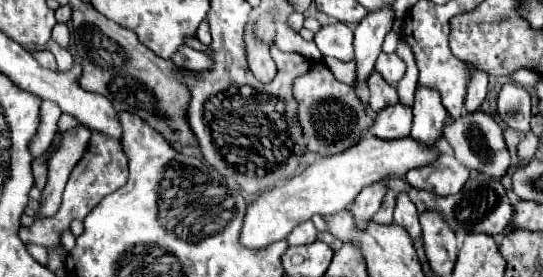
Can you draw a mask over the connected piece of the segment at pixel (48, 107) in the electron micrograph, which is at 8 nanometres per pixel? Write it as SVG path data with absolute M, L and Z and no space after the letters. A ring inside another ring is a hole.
M43 101L43 105L41 105L41 127L39 127L35 143L31 145L33 157L39 157L47 149L47 145L51 143L51 139L57 131L59 117L61 117L61 109L55 107L53 101Z

